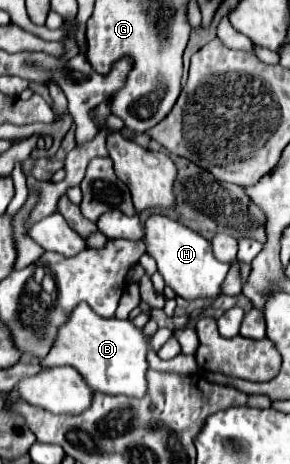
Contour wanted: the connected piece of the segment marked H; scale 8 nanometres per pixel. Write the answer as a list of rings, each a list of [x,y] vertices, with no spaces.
[[[151,216],[145,222],[143,242],[147,244],[147,252],[157,260],[157,270],[165,278],[165,284],[171,286],[177,296],[185,300],[215,300],[221,296],[221,284],[227,276],[227,264],[219,262],[213,256],[211,242],[207,242],[203,236],[167,216]]]

